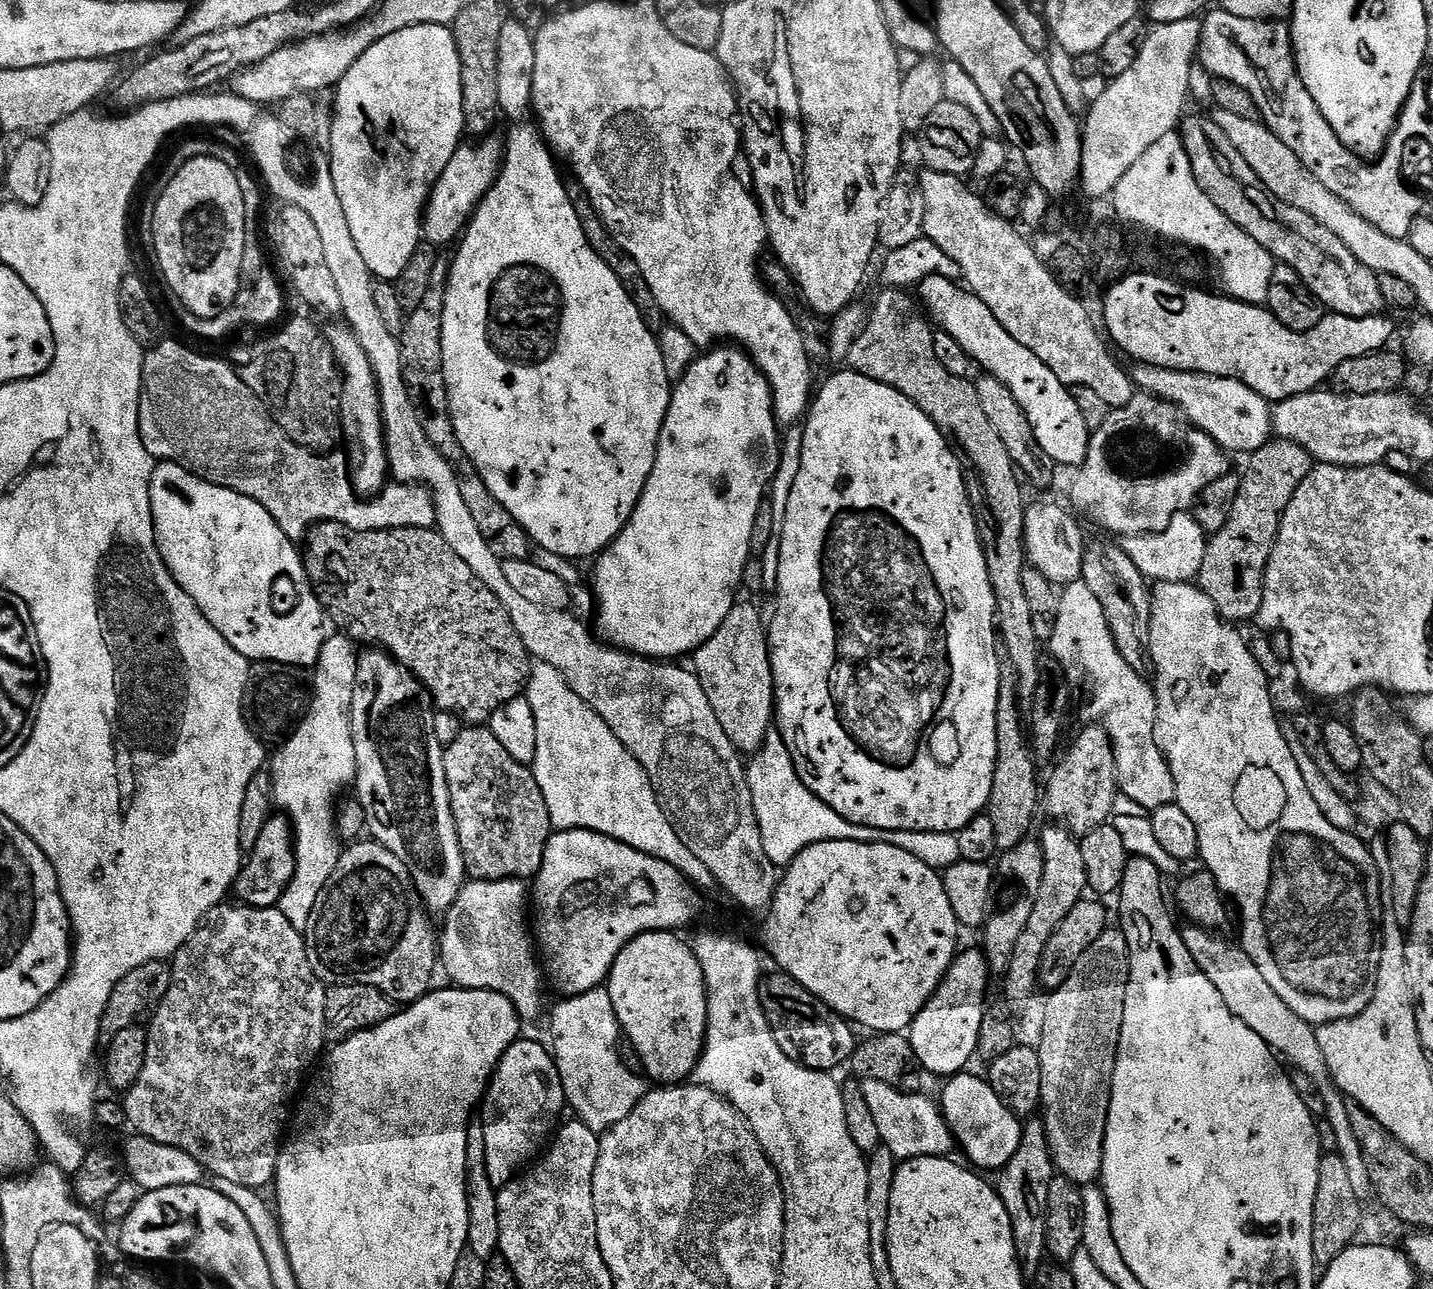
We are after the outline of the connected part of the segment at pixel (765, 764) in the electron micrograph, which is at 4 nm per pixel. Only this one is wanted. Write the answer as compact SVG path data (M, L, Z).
M769 731L763 748L751 760L746 768L748 785L762 834L762 846L766 846L766 854L772 864L787 866L799 852L818 842L861 839L861 829L843 820L800 781L796 767L792 764L792 755L788 753L786 742L780 737L779 731Z

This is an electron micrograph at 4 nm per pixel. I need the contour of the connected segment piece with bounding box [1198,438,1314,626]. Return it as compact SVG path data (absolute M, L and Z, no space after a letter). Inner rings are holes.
M1273 439L1247 457L1248 469L1240 476L1238 498L1222 530L1208 541L1206 558L1198 586L1210 598L1221 620L1240 626L1243 620L1255 621L1262 606L1264 575L1278 538L1280 523L1294 490L1312 473L1314 461L1302 446L1289 440Z

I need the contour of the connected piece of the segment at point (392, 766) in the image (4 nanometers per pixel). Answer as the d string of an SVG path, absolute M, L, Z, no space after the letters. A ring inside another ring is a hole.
M364 650L359 653L358 656L358 674L354 678L354 698L352 699L352 737L354 738L354 754L356 755L356 782L354 785L354 796L355 799L360 801L362 810L364 811L364 822L367 831L370 833L371 839L375 840L377 844L386 846L386 850L390 850L390 854L394 854L394 858L398 858L398 862L402 862L402 866L406 866L408 871L409 881L414 885L414 891L418 897L419 903L423 905L429 913L435 914L435 912L440 912L439 914L447 913L448 909L452 907L452 904L458 898L460 889L464 887L466 883L466 873L464 870L464 855L462 854L462 846L458 842L458 834L456 833L456 827L454 826L454 814L450 810L450 792L448 790L448 783L446 782L446 770L444 769L444 748L440 746L439 742L435 740L433 736L432 729L430 727L430 720L427 716L424 717L424 712L420 709L420 704L416 699L419 698L421 692L422 696L422 685L403 664L397 662L389 653L383 650Z

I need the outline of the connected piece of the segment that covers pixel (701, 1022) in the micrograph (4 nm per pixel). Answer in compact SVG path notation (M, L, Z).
M644 932L635 936L618 954L606 981L621 1033L626 1040L628 1036L637 1058L644 1063L647 1079L657 1080L655 1083L660 1086L676 1086L691 1077L708 1036L708 987L704 985L695 947L678 937L676 932Z

